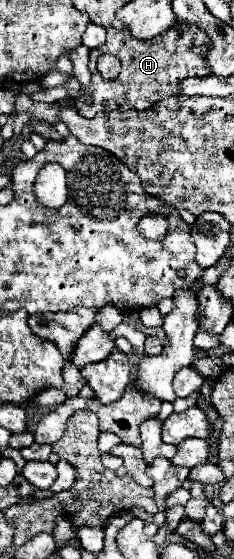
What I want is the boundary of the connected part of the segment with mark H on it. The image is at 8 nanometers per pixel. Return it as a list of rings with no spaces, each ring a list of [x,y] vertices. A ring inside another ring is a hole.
[[[175,22],[167,32],[155,36],[153,40],[137,40],[131,36],[131,32],[125,28],[121,32],[109,28],[107,30],[107,42],[97,48],[91,50],[89,54],[89,68],[91,68],[91,84],[87,86],[87,94],[93,98],[93,104],[87,108],[81,108],[81,98],[85,102],[85,96],[79,94],[73,102],[75,102],[75,110],[79,116],[83,118],[93,118],[97,112],[103,110],[147,110],[153,104],[157,104],[159,100],[167,98],[167,96],[177,96],[179,94],[179,84],[185,78],[191,76],[209,76],[211,68],[205,62],[205,56],[211,48],[211,40],[209,36],[193,26],[193,24],[183,24],[183,22]],[[99,54],[115,54],[123,68],[119,78],[115,80],[105,80],[101,78],[101,74],[95,70],[95,62]]]

